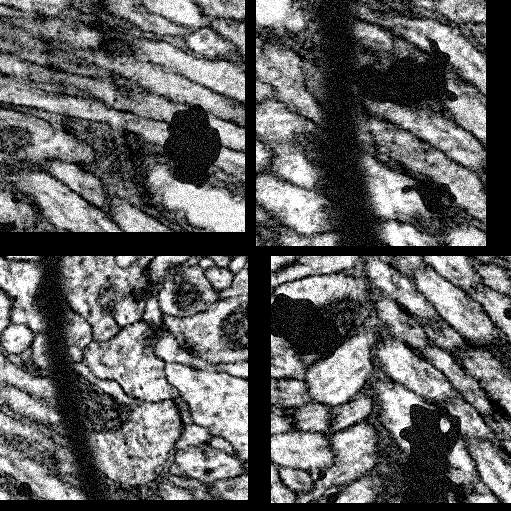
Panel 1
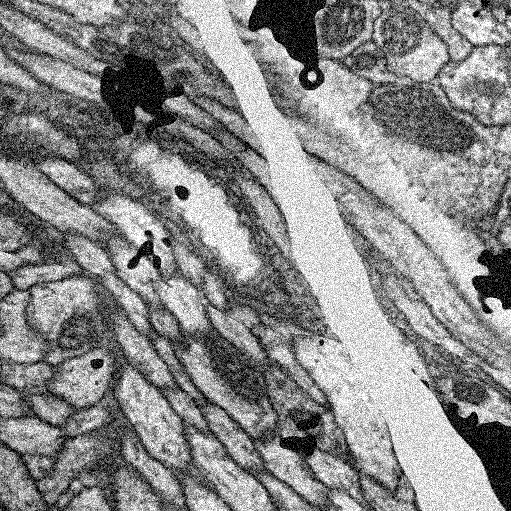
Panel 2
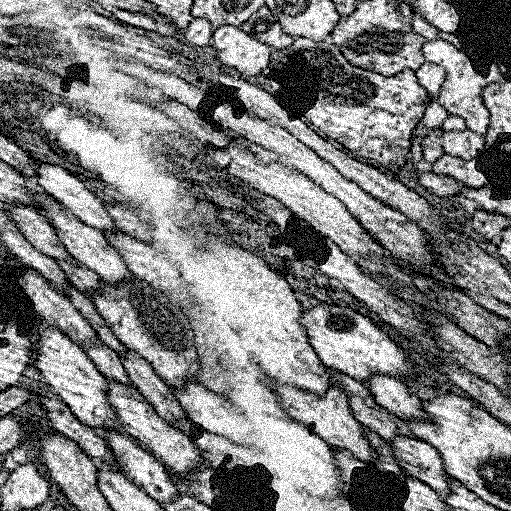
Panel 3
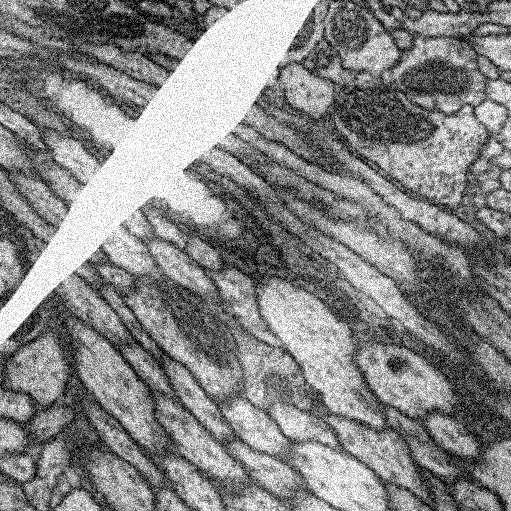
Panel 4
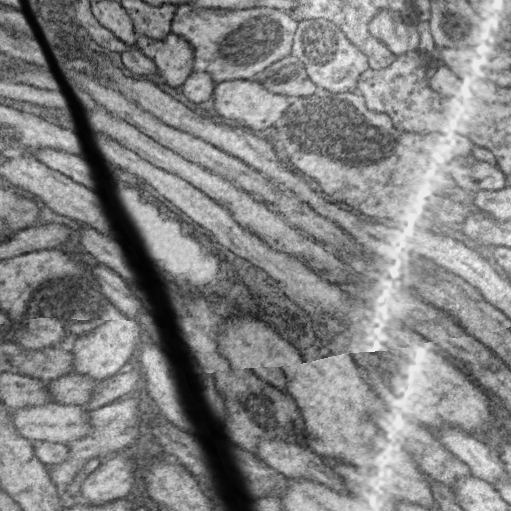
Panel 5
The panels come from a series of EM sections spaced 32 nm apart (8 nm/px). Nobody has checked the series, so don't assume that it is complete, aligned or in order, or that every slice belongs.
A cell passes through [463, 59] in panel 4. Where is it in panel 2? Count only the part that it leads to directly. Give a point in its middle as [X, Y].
[486, 84]

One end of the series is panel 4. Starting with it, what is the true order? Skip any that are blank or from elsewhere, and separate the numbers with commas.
4, 3, 2, 5, 1

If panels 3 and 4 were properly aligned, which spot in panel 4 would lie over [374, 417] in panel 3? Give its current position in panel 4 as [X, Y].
[436, 462]

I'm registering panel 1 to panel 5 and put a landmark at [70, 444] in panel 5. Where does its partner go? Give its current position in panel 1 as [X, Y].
[308, 470]

